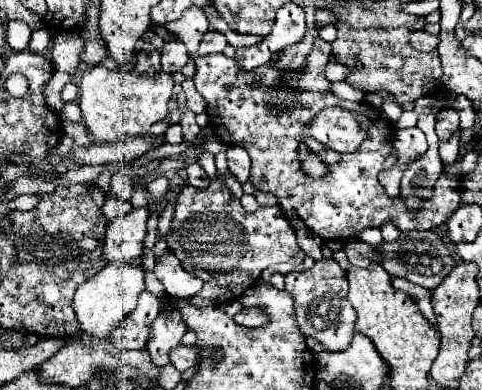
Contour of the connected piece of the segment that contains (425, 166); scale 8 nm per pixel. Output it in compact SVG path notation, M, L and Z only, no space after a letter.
M429 114L429 117L419 117L418 119L416 126L425 133L428 150L415 163L409 165L409 169L405 171L405 175L401 179L401 195L403 195L407 205L411 205L411 201L429 199L431 193L427 193L427 191L431 191L435 187L435 183L443 171L435 124L435 114Z

